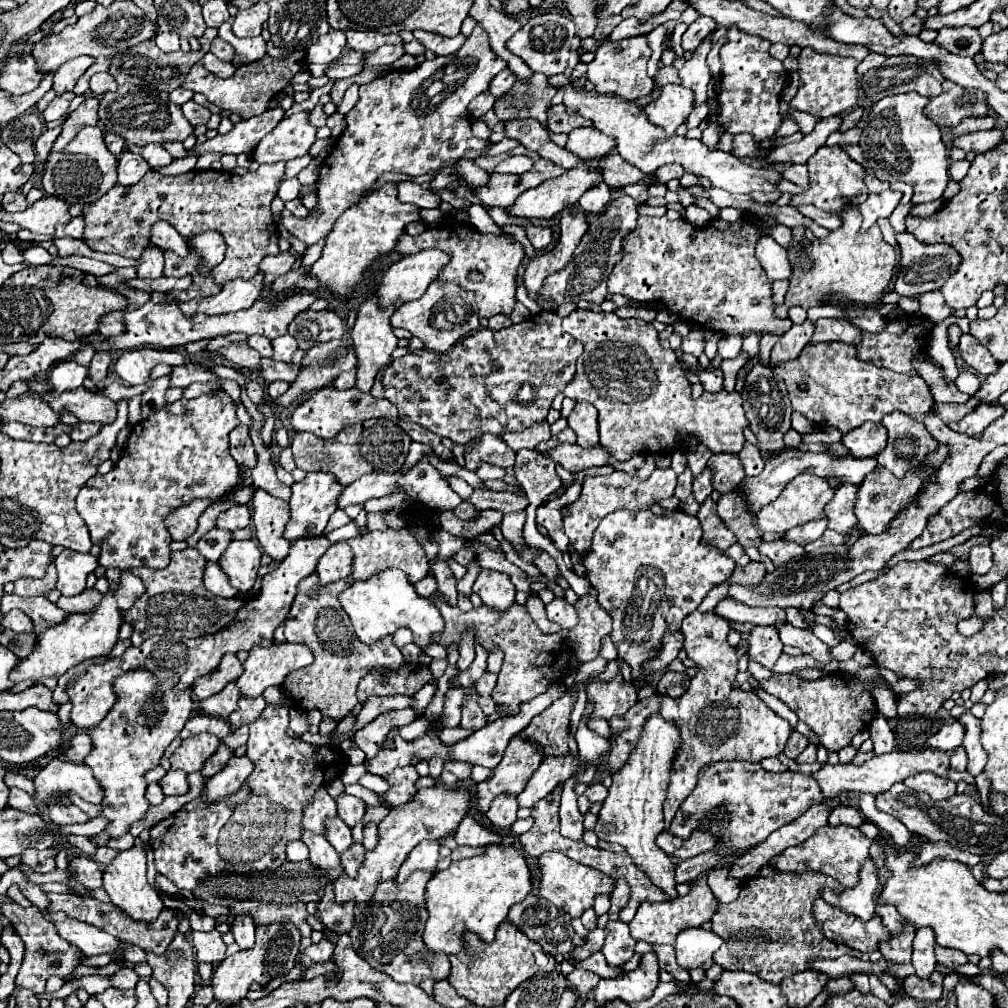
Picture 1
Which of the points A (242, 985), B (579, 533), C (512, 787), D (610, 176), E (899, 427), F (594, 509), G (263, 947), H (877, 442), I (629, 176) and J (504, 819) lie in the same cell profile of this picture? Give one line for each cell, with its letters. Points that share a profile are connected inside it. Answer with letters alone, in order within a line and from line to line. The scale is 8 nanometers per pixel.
A G
B F
C
D I
E
H
J

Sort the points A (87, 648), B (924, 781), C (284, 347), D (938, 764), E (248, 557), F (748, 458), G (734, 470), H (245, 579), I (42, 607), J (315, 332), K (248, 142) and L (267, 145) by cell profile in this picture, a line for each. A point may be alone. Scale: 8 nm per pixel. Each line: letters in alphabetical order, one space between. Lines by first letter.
A
B
C
D
E H
F
G
I
J
K
L

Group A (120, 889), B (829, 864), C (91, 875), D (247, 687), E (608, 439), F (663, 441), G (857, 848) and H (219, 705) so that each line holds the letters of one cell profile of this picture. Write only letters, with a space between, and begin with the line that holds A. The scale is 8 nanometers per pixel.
A
B G
C
D
E F
H

